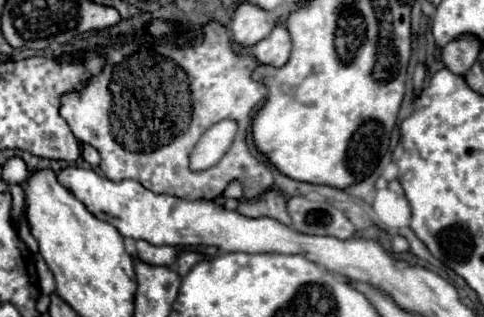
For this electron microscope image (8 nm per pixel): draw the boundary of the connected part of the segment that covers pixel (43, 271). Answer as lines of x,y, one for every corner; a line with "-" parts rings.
41,255
35,257
35,267
37,267
37,275
39,275
39,287
41,287
41,293
51,295
51,293
55,291
55,277
53,277
51,269
47,267
47,263
43,261

